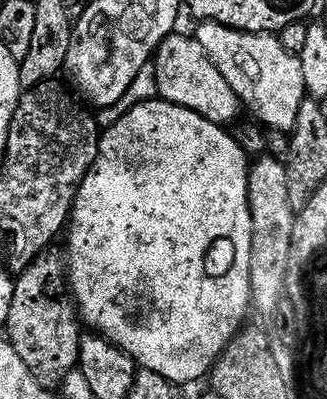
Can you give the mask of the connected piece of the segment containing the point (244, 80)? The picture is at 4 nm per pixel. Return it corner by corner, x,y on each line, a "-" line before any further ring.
206,21
197,26
194,36
198,43
202,43
202,51
210,55
214,67
222,71
226,83
230,83
241,102
252,108
257,117
253,118
269,130
291,134
308,91
299,56
293,50
291,53
276,35
244,33
217,21

